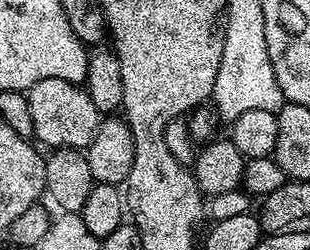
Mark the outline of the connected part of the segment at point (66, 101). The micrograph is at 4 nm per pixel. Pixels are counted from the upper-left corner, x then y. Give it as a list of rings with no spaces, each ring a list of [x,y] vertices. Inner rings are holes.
[[[41,79],[41,83],[33,83],[26,94],[29,115],[33,115],[34,140],[40,146],[52,145],[51,149],[55,151],[86,150],[97,135],[101,115],[97,107],[93,107],[93,99],[89,99],[83,85],[74,85],[65,79]]]

